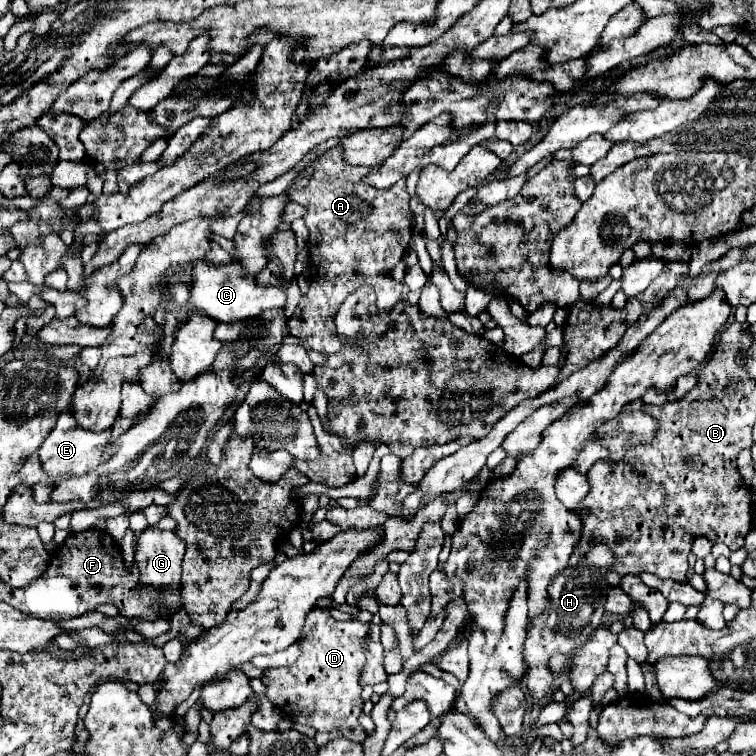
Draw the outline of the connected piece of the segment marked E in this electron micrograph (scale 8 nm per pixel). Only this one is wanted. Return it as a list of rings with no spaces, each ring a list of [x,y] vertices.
[[[64,411],[64,415],[60,415],[56,427],[50,431],[48,439],[42,443],[42,447],[38,451],[38,459],[40,459],[42,471],[54,483],[58,483],[64,475],[68,475],[68,477],[82,475],[86,471],[92,471],[92,467],[98,467],[100,463],[104,463],[104,459],[108,457],[106,449],[110,449],[112,445],[114,443],[112,443],[112,437],[110,437],[110,429],[106,429],[102,433],[86,431],[86,429],[76,425],[76,421],[70,415],[70,411]]]

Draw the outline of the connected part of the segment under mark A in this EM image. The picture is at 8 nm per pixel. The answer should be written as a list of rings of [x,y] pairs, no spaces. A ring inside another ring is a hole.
[[[332,147],[326,153],[322,153],[314,161],[314,175],[308,181],[306,187],[292,187],[290,189],[290,201],[300,203],[308,209],[304,221],[310,229],[310,239],[308,239],[308,265],[310,265],[310,289],[308,293],[300,299],[294,315],[288,321],[290,335],[300,337],[308,349],[322,351],[322,353],[336,353],[342,349],[342,343],[336,335],[336,325],[334,325],[334,315],[344,303],[344,299],[360,285],[372,285],[376,294],[377,307],[388,309],[401,301],[404,293],[404,285],[388,277],[388,271],[404,257],[410,237],[412,237],[412,213],[408,207],[410,195],[406,191],[406,177],[400,179],[394,187],[390,189],[376,189],[368,183],[364,183],[364,175],[368,175],[372,167],[352,167],[342,159],[342,147]]]

